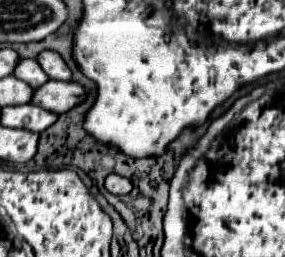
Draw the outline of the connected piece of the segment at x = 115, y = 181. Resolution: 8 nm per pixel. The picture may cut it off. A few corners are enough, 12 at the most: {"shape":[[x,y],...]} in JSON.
{"shape":[[120,174],[106,178],[106,190],[124,196],[132,190],[132,182]]}

